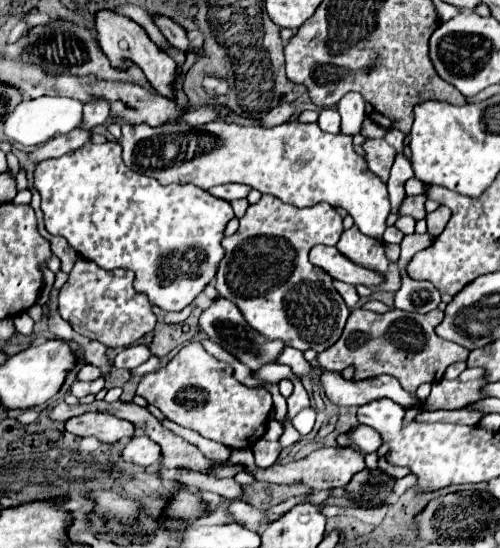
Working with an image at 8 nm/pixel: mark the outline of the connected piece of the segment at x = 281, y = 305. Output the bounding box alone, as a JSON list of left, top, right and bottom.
[216,194,350,352]

